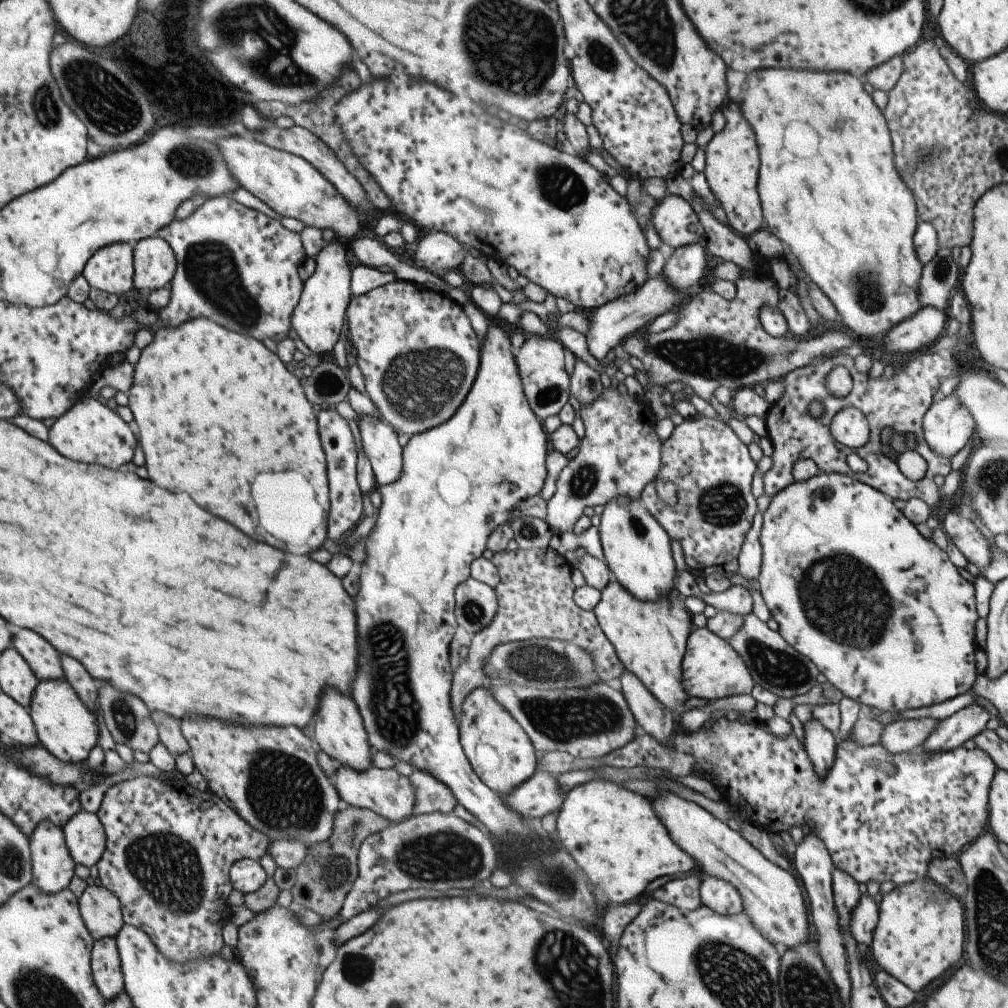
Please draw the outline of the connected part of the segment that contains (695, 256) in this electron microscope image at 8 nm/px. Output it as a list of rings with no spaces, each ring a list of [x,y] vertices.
[[[700,242],[677,247],[663,264],[661,274],[673,288],[689,290],[708,272],[707,258]]]

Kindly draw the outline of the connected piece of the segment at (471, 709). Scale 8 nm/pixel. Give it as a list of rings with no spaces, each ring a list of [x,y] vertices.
[[[486,684],[470,690],[458,706],[459,742],[477,778],[499,796],[525,782],[536,770],[535,749],[517,721],[494,699]]]

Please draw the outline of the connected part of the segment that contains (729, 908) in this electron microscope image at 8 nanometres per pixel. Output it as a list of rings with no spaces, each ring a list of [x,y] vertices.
[[[705,878],[700,882],[699,898],[701,905],[710,908],[717,914],[737,914],[741,912],[741,898],[737,894],[737,890],[717,878]]]

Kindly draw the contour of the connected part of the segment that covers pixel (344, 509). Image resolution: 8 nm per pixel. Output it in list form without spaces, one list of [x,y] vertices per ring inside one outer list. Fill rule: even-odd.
[[[321,408],[317,414],[319,440],[326,460],[326,477],[328,478],[329,508],[326,520],[326,538],[339,541],[363,517],[361,510],[360,490],[356,481],[355,440],[349,429],[349,424],[337,414],[336,410]]]

